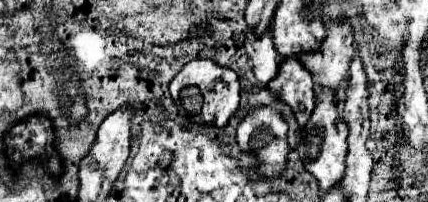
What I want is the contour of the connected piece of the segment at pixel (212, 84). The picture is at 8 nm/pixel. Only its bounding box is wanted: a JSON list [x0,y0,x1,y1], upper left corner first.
[169,59,239,127]

